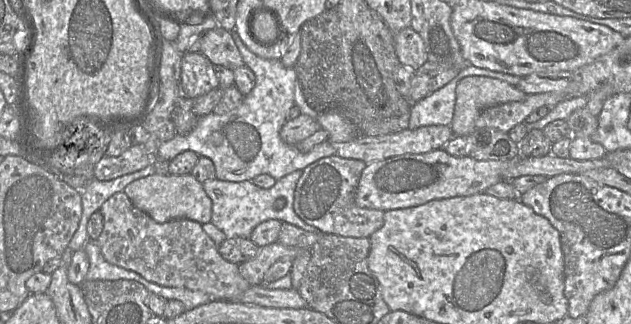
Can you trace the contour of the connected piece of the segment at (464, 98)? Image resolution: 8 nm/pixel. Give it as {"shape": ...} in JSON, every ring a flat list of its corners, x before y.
{"shape":[[468,76,462,79,456,88,456,104,451,129,454,136,469,136,477,128,475,122,481,112,491,106,507,102,521,101,526,93,507,82,487,76]]}

